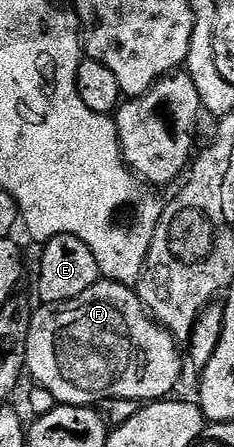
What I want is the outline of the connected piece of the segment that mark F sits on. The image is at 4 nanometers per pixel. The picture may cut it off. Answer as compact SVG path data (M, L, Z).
M107 280L94 283L82 296L69 302L41 305L30 320L26 360L27 373L36 381L33 383L41 390L48 390L57 403L65 406L95 407L96 398L125 398L140 404L164 400L173 393L171 390L180 382L180 373L186 369L181 347L145 310L139 293L131 285Z

